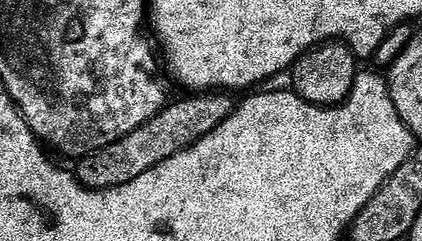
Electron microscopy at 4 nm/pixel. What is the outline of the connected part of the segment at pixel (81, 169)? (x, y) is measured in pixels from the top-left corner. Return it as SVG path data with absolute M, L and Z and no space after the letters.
M220 90L211 94L192 94L187 98L189 100L173 99L150 122L134 130L134 134L128 134L88 156L79 157L77 164L80 165L74 168L76 179L93 190L126 186L128 182L134 182L134 178L142 178L146 170L154 170L154 166L166 162L166 158L174 158L174 154L209 136L234 111L233 97Z

